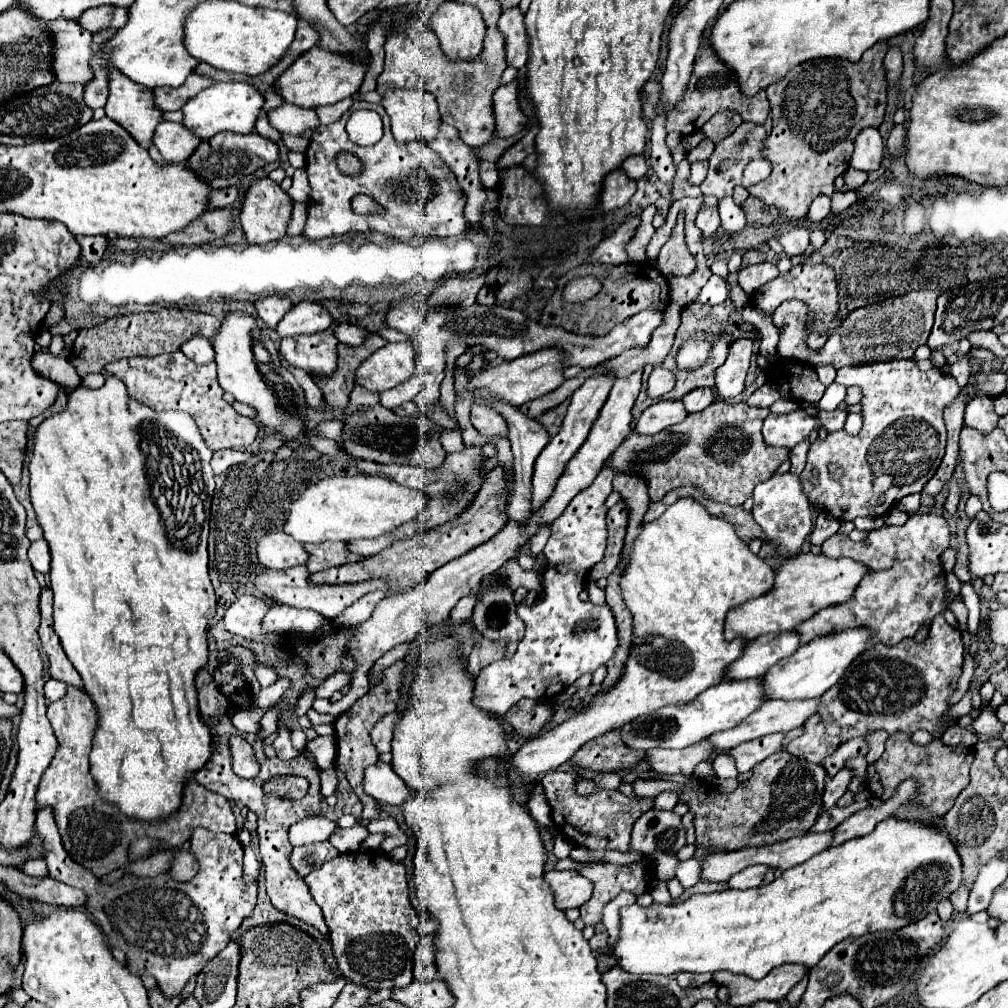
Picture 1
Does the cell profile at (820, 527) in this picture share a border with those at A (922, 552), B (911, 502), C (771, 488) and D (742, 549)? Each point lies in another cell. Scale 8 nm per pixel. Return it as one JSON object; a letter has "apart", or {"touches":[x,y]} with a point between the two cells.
{"A":{"touches":[828,537]},"B":"apart","C":{"touches":[811,530]},"D":"apart"}

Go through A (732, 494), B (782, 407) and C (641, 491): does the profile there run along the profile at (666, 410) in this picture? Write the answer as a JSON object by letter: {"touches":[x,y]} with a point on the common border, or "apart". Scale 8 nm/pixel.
{"A":{"touches":[661,430]},"B":"apart","C":"apart"}

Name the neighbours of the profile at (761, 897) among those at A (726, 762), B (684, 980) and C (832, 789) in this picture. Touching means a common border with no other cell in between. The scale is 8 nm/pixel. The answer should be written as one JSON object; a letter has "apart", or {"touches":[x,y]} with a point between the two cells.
{"A":"apart","B":{"touches":[695,973]},"C":"apart"}

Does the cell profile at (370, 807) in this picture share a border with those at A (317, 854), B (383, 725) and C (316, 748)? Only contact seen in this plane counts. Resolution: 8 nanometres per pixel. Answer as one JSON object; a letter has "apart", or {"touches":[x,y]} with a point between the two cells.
{"A":"apart","B":{"touches":[373,726]},"C":{"touches":[336,751]}}

